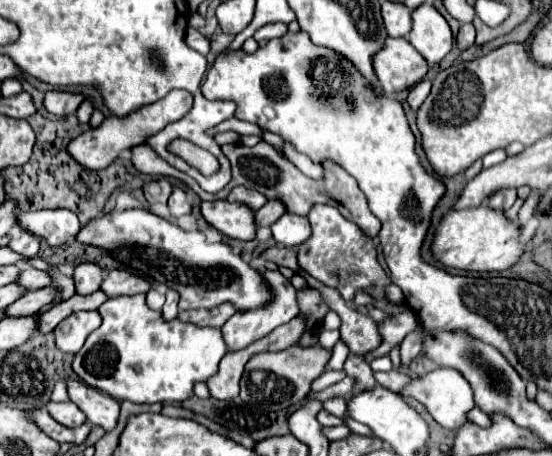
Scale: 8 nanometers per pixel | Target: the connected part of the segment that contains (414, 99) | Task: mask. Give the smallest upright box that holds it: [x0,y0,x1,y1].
[408,80,430,110]

